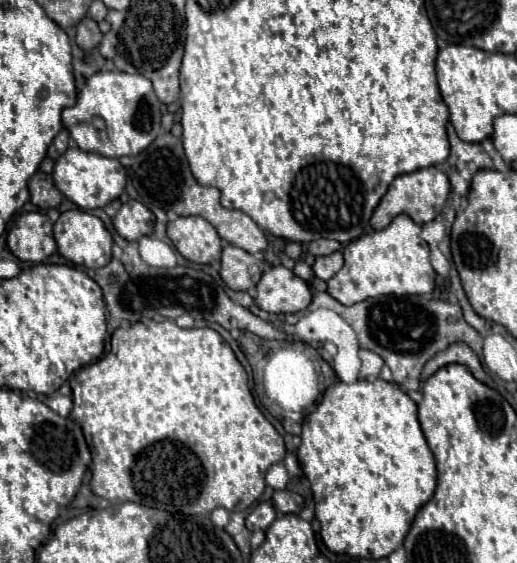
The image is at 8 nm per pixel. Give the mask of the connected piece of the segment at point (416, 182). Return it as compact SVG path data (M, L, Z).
M426 167L426 169L420 169L420 171L408 173L408 175L398 175L392 181L388 193L382 197L380 205L376 207L376 211L370 219L370 225L374 229L384 229L400 213L406 213L418 225L424 225L424 223L432 221L436 215L442 213L446 199L448 199L448 193L450 193L450 181L448 181L446 173L440 171L438 167Z

